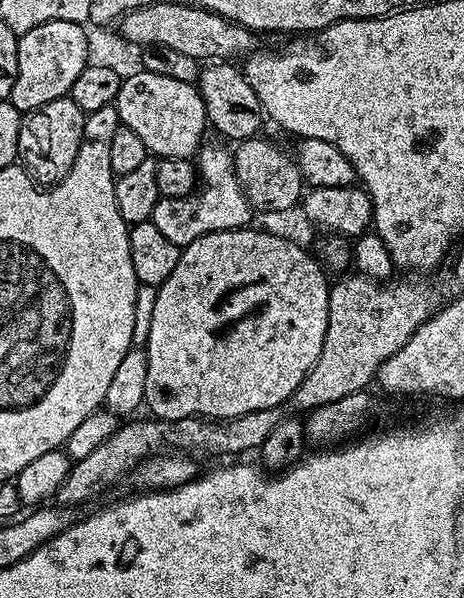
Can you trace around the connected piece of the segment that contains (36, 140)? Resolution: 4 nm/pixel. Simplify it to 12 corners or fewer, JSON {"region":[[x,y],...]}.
{"region":[[68,97],[21,120],[20,166],[38,184],[67,177],[87,135]]}

